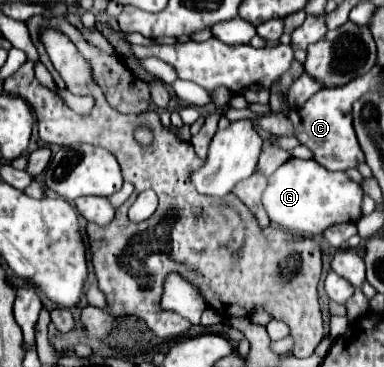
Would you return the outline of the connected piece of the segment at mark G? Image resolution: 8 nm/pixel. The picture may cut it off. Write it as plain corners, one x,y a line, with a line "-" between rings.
288,159
284,161
268,181
262,195
264,207
274,225
302,235
322,235
336,223
358,223
362,219
362,189
344,171
322,169
314,159

